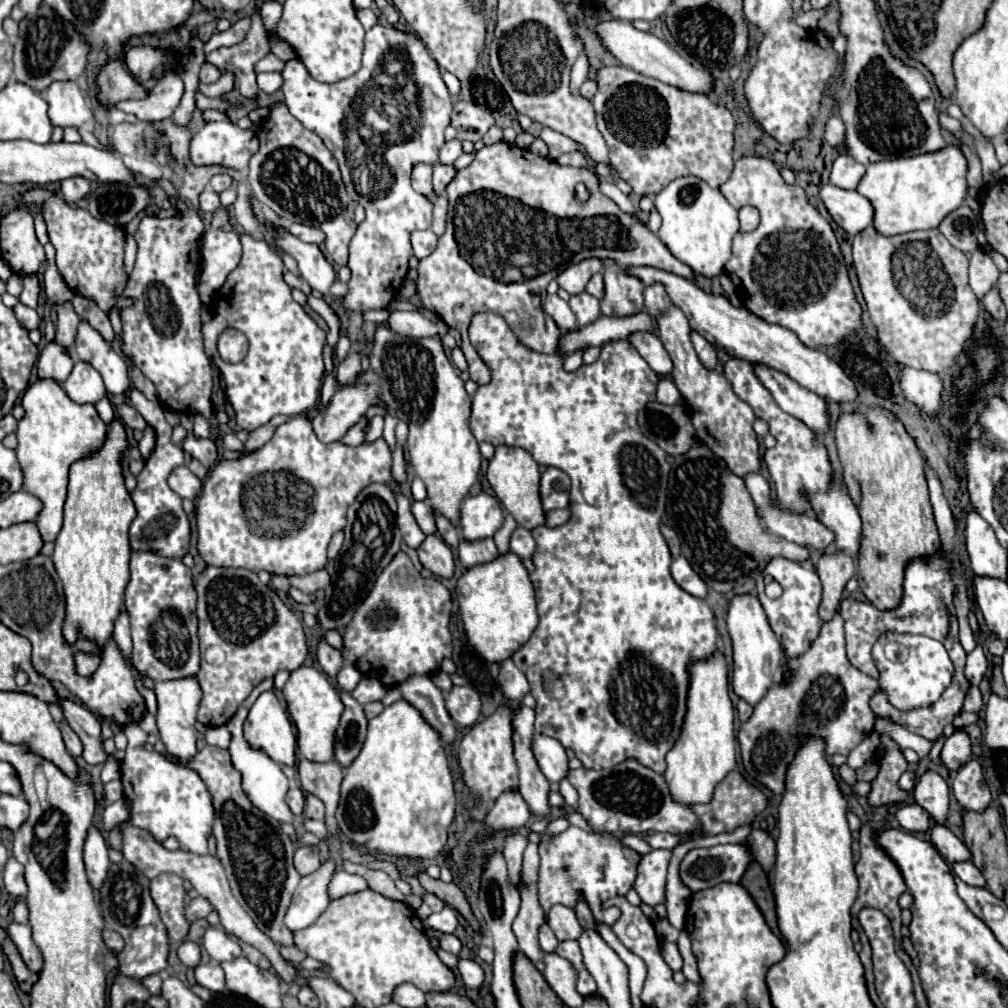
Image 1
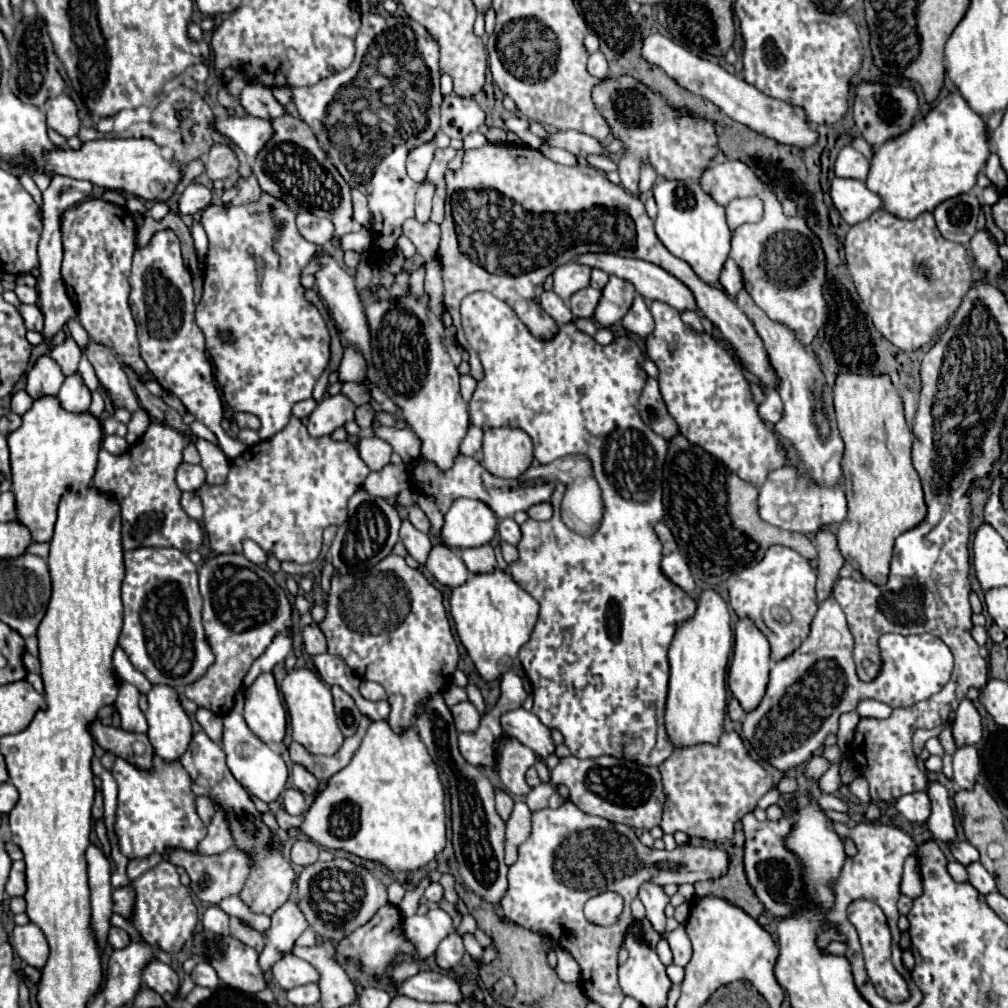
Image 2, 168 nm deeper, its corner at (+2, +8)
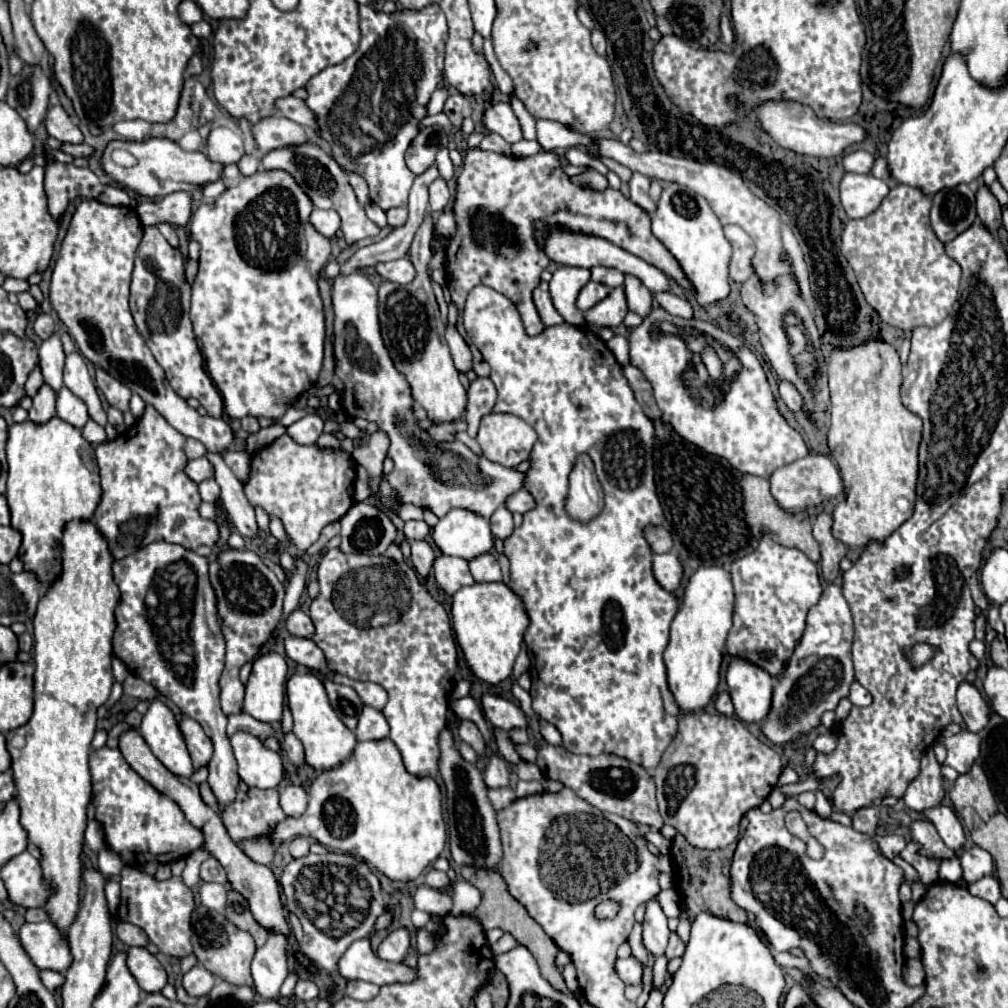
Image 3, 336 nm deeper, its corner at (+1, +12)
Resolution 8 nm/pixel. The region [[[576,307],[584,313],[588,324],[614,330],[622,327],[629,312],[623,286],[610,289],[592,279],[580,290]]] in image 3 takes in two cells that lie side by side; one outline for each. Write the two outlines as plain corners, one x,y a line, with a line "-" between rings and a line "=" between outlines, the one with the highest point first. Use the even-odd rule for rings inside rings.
591,279
582,287
582,290
580,290
576,300
576,307
578,307
582,313
585,313
587,310
590,310
590,308
593,308
594,305
598,304
598,302
602,301
603,298
606,298
610,292
610,287
594,282
=
623,286
611,288
610,294
593,308
584,313
587,323
596,327
618,330
622,327
624,318
628,315
629,308

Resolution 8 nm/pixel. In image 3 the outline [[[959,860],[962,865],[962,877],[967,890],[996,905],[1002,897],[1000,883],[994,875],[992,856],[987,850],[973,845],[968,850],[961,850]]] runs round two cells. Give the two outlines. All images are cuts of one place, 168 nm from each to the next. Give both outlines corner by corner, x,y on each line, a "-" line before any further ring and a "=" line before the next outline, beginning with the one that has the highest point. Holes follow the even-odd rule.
973,845
968,850
961,850
959,860
962,865
964,884
976,882
987,874
994,874
992,856
978,845
=
987,874
987,876
981,877
980,880
965,884
965,886
974,896
988,900
993,905
996,905
997,900
1002,897
1000,883
998,883
997,877
994,874

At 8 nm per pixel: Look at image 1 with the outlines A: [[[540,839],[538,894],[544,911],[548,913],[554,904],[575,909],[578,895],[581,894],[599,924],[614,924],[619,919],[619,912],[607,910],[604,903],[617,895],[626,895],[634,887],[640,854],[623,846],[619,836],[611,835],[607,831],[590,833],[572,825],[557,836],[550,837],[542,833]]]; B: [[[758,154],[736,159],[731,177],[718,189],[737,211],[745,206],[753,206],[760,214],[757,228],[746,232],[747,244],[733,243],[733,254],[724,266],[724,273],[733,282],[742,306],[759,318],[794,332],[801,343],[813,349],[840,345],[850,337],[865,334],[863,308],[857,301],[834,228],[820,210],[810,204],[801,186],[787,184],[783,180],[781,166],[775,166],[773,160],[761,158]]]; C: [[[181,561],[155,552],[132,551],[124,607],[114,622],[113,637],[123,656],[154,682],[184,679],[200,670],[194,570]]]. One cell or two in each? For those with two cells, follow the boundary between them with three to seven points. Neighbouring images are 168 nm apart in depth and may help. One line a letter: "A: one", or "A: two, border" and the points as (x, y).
A: one
B: one
C: two, border (124, 607), (129, 616), (131, 659)

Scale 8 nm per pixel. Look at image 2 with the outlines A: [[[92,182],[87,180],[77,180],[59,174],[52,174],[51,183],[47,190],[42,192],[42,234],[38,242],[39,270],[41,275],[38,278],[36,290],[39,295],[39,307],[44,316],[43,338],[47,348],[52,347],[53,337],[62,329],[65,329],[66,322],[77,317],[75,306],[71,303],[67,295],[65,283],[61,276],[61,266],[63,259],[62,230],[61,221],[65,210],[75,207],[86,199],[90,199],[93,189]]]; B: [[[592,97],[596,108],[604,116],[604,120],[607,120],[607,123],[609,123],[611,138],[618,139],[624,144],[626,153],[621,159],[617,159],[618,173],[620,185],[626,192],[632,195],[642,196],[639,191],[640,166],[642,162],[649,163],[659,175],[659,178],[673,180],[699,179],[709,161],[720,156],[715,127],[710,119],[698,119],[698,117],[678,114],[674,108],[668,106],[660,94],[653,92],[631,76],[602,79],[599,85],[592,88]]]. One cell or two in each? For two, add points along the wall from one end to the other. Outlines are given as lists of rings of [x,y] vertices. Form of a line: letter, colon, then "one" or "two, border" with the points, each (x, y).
A: one
B: one

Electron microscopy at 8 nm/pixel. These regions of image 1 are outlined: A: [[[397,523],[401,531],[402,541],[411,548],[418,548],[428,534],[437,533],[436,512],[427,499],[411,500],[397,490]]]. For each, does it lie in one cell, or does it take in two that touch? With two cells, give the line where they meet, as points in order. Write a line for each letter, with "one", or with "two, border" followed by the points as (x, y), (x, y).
A: two, border (412, 504), (413, 519), (426, 534)

